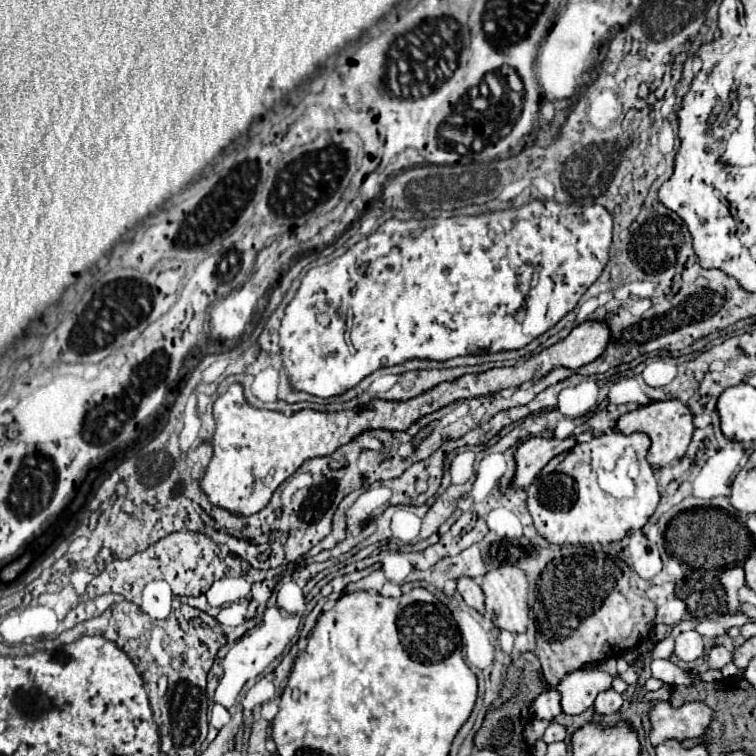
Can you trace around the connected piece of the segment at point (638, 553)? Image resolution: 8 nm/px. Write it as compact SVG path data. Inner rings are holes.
M635 530L629 538L629 545L624 549L624 561L641 578L653 578L661 572L661 556L653 542L649 542L641 530Z

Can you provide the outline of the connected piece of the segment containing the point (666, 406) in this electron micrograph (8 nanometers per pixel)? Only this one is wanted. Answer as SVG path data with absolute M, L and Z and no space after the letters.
M667 400L667 402L651 402L647 406L641 406L633 412L623 414L617 420L617 428L623 434L633 434L633 432L645 432L651 438L651 448L647 454L647 460L651 466L667 466L679 458L685 456L687 446L693 436L693 414L681 400Z

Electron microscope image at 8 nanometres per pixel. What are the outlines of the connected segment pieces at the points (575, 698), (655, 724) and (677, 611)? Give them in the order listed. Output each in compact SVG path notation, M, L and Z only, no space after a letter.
M599 666L591 668L577 668L561 678L555 686L561 694L561 710L569 716L583 714L587 708L593 706L595 696L601 690L609 690L613 676L601 670Z
M653 702L649 720L649 740L653 746L657 746L665 740L703 736L713 722L713 710L703 702L687 702L679 708L671 706L669 702Z
M673 598L657 608L657 622L667 624L667 626L675 626L685 618L685 614L687 614L685 602L679 598Z

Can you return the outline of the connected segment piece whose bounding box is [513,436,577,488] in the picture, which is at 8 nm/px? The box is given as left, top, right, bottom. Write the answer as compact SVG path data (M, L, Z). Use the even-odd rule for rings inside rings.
M569 436L565 440L529 438L525 444L521 444L515 450L517 472L515 472L513 484L517 488L527 488L551 458L555 458L561 452L571 450L575 444L577 444L577 440L573 436Z

